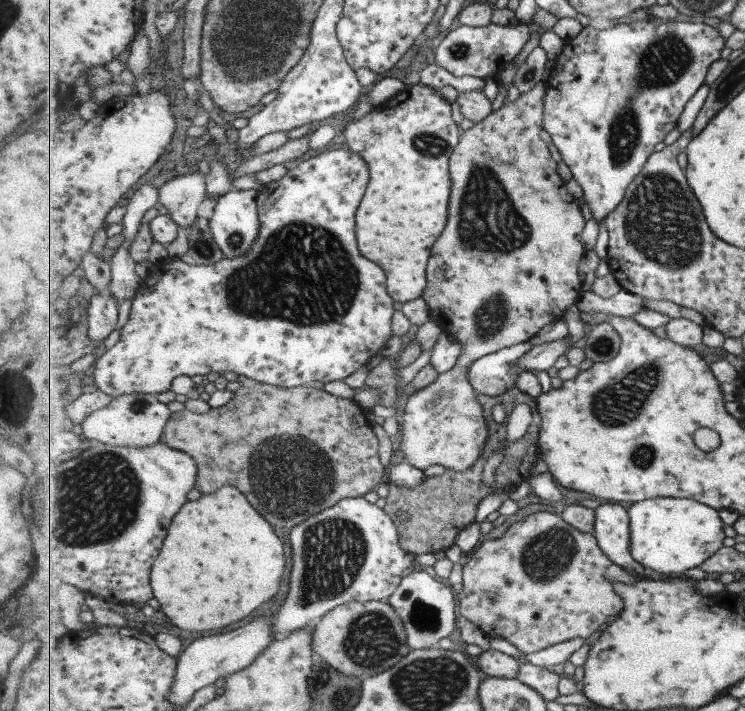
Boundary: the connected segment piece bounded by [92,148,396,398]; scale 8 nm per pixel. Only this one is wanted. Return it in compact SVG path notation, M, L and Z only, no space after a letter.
M349 148L329 149L316 152L302 158L297 166L281 179L266 184L258 190L258 212L260 231L255 244L245 256L227 258L214 265L191 265L177 257L162 260L154 264L146 278L142 281L133 299L129 318L120 330L119 342L96 358L96 367L92 382L97 389L117 398L127 394L148 394L155 396L171 390L171 383L177 376L206 375L209 372L223 374L235 372L254 379L259 383L273 384L283 388L309 386L313 382L327 384L342 381L365 366L373 356L380 354L391 336L394 335L393 320L396 313L394 297L390 295L387 286L387 275L382 265L369 260L360 251L358 234L356 232L356 215L366 195L370 184L370 165L363 156Z

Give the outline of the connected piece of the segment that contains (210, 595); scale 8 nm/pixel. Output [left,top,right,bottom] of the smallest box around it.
[151,486,287,632]

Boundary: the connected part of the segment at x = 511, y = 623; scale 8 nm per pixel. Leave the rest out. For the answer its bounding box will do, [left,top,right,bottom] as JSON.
[459,511,637,654]

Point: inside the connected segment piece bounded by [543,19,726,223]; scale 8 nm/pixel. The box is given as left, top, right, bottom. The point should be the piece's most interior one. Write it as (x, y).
(613, 94)

